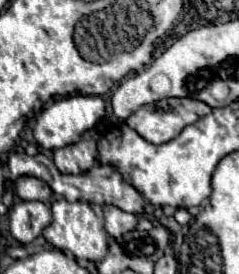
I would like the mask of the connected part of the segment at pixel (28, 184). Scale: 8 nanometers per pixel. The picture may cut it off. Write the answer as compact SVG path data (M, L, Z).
M30 175L16 179L16 193L24 201L42 201L42 203L48 203L48 197L52 195L50 187L42 179Z

